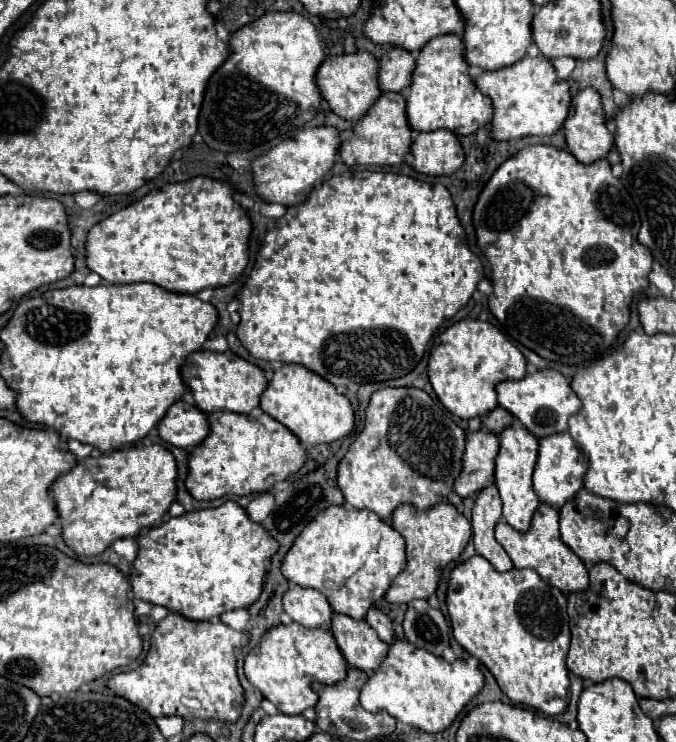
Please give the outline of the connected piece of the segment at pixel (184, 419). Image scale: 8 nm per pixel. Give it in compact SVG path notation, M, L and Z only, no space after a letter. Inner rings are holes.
M178 400L160 420L158 434L172 446L192 450L198 442L202 442L202 438L206 438L206 434L210 434L210 430L202 410L198 410L192 402Z

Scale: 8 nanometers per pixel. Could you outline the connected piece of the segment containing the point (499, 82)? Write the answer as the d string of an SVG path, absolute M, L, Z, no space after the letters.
M544 56L522 58L512 66L482 72L476 78L476 86L482 94L492 98L494 118L492 118L492 136L494 140L516 140L524 136L550 136L556 134L570 112L572 92L566 80L556 76L552 62Z

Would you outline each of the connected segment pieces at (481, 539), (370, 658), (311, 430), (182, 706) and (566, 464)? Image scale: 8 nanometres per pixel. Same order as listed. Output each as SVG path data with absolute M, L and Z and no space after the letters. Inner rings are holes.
M492 484L484 488L472 508L472 538L476 552L484 556L498 572L508 572L514 568L510 556L494 538L494 526L502 518L502 500L498 498L498 488Z
M334 614L332 616L332 634L346 658L354 668L372 674L386 658L388 644L378 638L372 626L366 620L354 620L350 616Z
M284 364L278 372L274 372L268 388L260 396L260 408L290 428L304 446L334 442L346 438L354 430L354 408L350 400L330 386L330 382L316 376L318 374L304 366Z
M172 612L156 624L144 664L130 672L112 676L108 688L132 704L142 706L154 718L194 714L202 720L212 718L236 722L244 706L244 688L240 686L236 672L236 648L244 648L248 640L248 632L238 632L220 620L194 622ZM188 698L196 698L200 708L188 708Z
M568 432L542 438L540 448L538 448L538 462L532 476L536 496L542 502L560 510L566 502L570 502L570 498L574 498L574 494L578 494L578 490L584 488L582 478L586 476L586 466L588 466L586 454L582 454L582 450L578 448L578 444L572 440Z

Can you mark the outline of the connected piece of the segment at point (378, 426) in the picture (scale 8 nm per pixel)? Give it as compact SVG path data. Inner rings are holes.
M380 388L372 394L366 408L366 426L348 448L348 454L338 464L338 486L346 504L376 512L382 520L390 520L400 504L412 504L418 510L428 510L448 498L454 490L458 474L462 474L462 452L466 448L466 430L460 428L452 414L418 388Z

